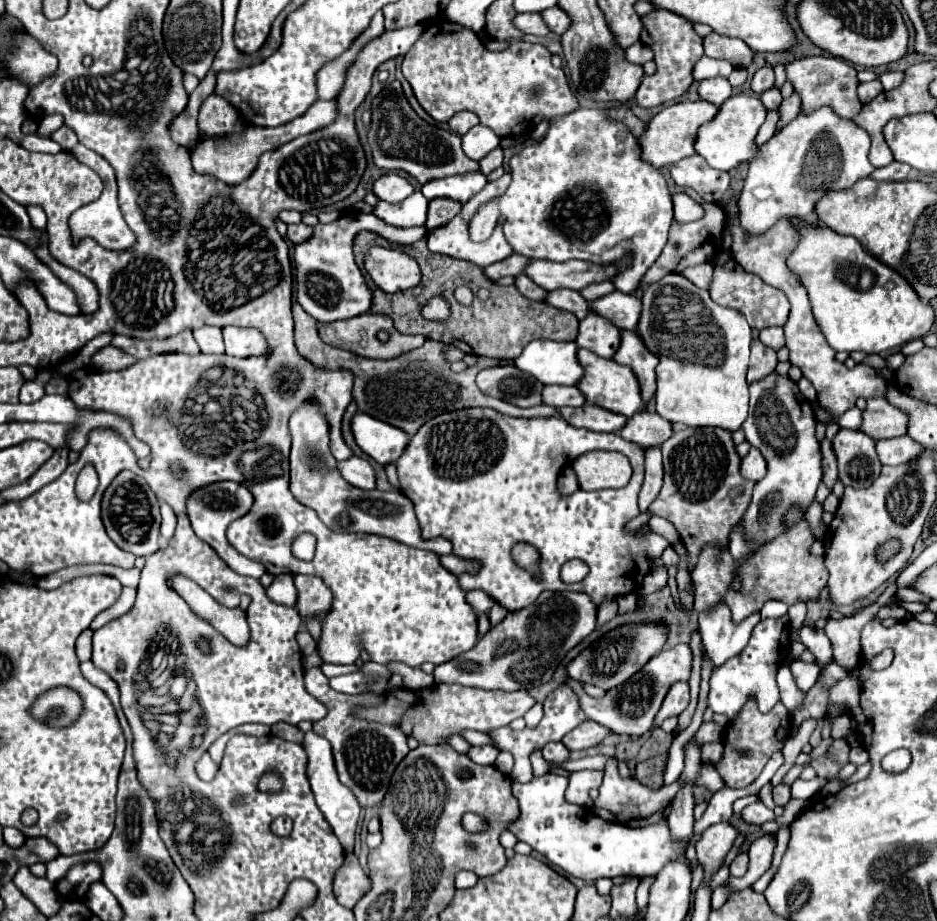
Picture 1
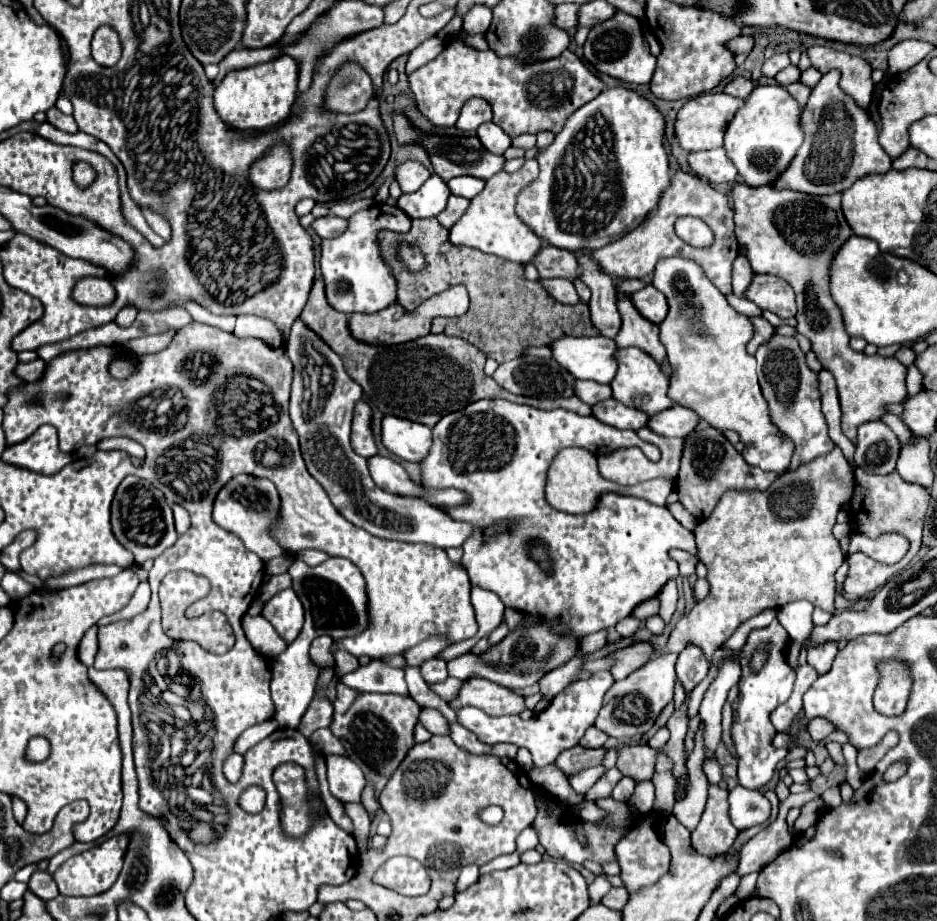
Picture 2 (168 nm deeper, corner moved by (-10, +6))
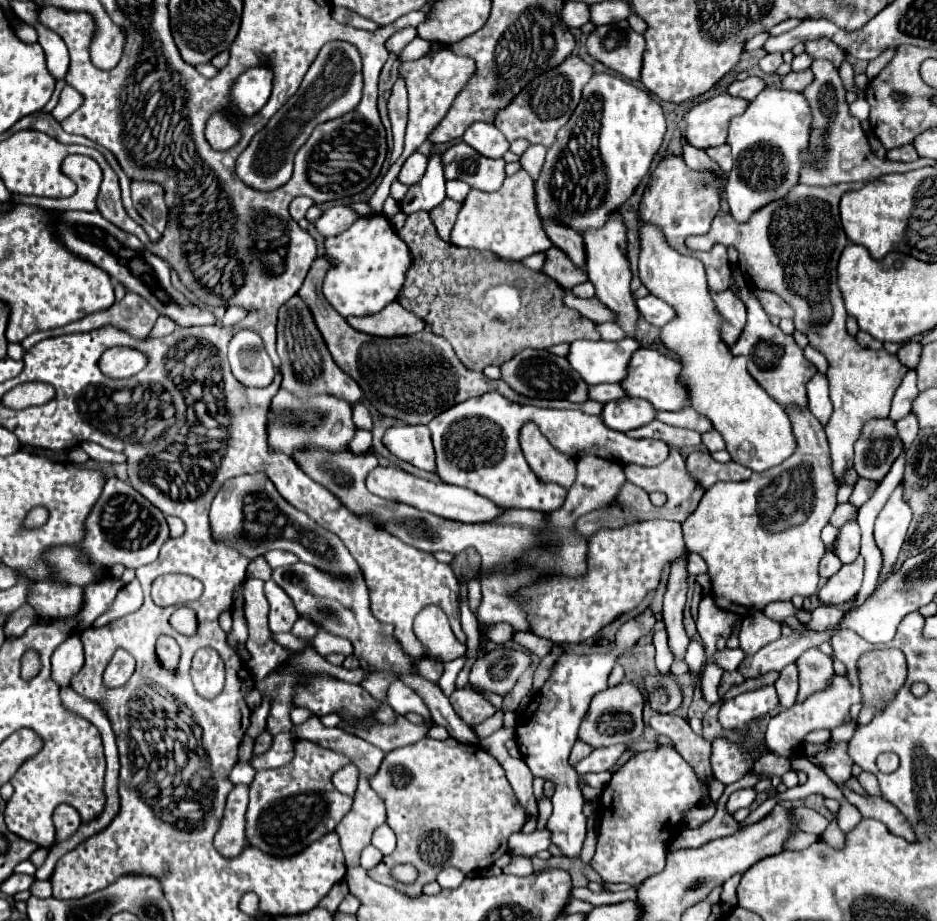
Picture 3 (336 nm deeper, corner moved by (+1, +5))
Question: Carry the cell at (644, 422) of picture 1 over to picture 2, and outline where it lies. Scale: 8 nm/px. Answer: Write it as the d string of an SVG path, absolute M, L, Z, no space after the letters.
M672 406L650 418L648 426L662 436L688 436L698 426L698 416L690 408Z

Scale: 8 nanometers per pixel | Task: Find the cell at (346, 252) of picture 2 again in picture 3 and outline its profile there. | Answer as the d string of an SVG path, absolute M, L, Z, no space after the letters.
M383 213L359 217L341 235L327 237L323 257L331 265L323 279L323 295L343 317L379 313L395 301L405 281L405 269L409 269L409 249Z

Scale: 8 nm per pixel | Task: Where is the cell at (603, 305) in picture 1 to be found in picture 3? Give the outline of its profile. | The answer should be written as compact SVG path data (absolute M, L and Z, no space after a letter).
M653 295L641 297L635 303L637 303L637 309L639 309L641 317L647 323L655 325L655 327L663 327L665 323L669 323L673 319L673 309L665 301L661 301L661 299L653 297Z

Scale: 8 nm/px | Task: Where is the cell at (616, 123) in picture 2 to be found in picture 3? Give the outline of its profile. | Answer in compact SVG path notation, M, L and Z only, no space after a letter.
M601 73L595 75L583 89L583 97L575 107L571 119L559 129L557 141L547 149L547 157L539 179L535 181L537 213L541 219L553 219L565 227L571 227L579 235L589 229L601 229L607 219L621 209L621 205L635 193L643 177L649 173L653 157L661 147L665 135L665 117L651 99L651 95L619 77Z

